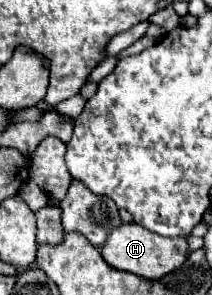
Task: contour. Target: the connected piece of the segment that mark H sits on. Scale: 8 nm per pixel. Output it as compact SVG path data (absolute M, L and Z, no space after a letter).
M122 223L118 229L114 229L114 233L110 233L110 237L106 239L106 245L100 247L100 253L104 261L114 269L142 275L144 279L160 279L166 273L178 269L186 261L188 245L186 245L186 239L182 237L166 239L166 237L150 233L138 223L128 223L128 225Z

